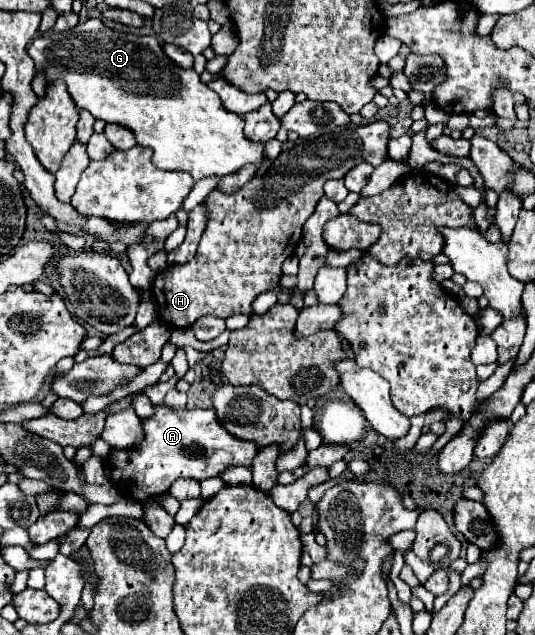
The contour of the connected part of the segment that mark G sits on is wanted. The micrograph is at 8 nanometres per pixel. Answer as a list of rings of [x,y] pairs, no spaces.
[[[87,19],[85,23],[75,25],[73,29],[67,29],[63,33],[53,33],[49,37],[37,37],[29,49],[27,49],[29,57],[35,61],[35,69],[45,69],[47,81],[53,79],[63,79],[67,83],[67,91],[73,97],[75,105],[81,109],[87,109],[95,119],[103,119],[105,123],[119,123],[127,129],[131,129],[135,133],[135,139],[139,145],[143,147],[151,147],[153,149],[153,159],[155,159],[155,167],[166,171],[186,171],[195,179],[205,179],[205,177],[225,177],[231,173],[237,173],[241,167],[249,165],[249,163],[259,163],[265,157],[265,143],[261,141],[251,141],[249,137],[245,137],[243,133],[243,117],[237,113],[231,113],[223,107],[221,99],[217,93],[213,93],[205,83],[201,83],[199,75],[195,69],[183,69],[177,63],[173,63],[161,49],[157,37],[137,37],[137,35],[129,35],[129,33],[121,33],[121,31],[113,31],[109,27],[103,25],[101,19]]]

